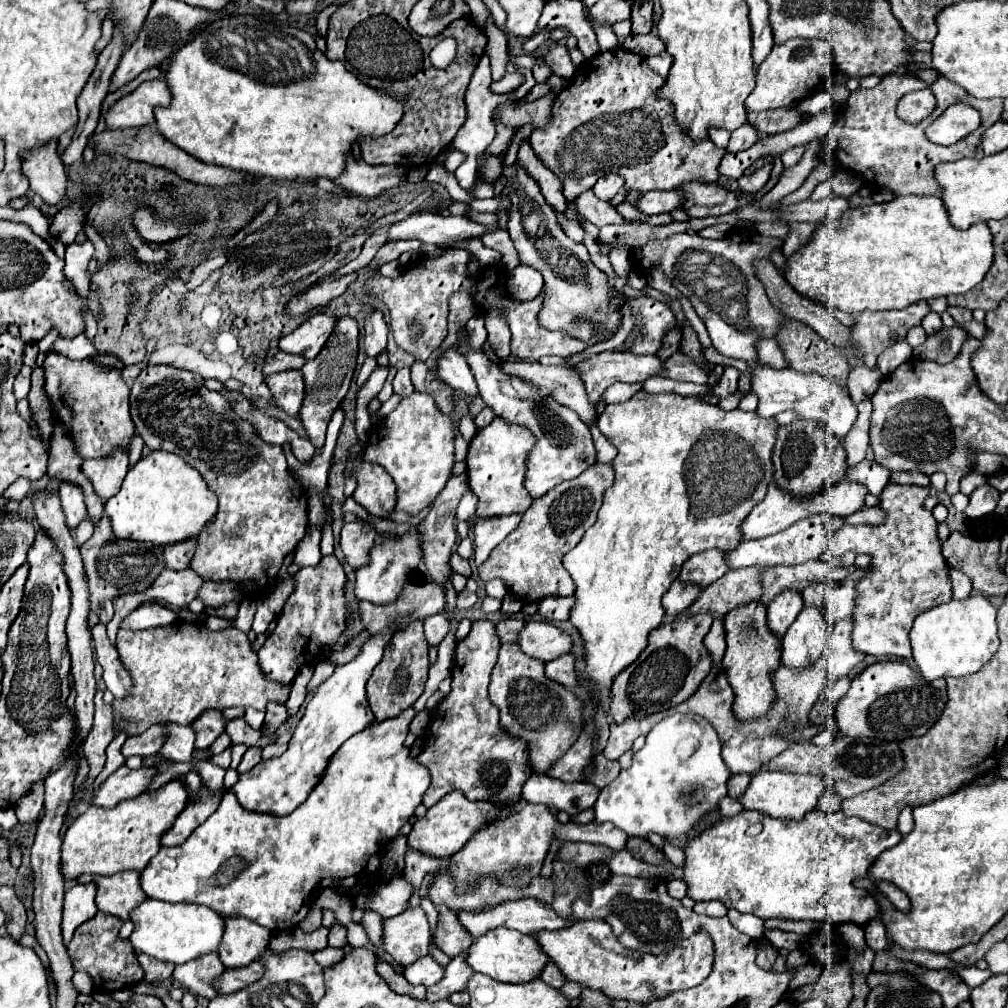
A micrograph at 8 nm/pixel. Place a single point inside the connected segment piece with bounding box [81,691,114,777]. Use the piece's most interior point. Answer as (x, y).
(101, 734)

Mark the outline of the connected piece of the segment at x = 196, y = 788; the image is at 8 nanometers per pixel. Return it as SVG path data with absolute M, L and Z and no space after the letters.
M195 771L189 772L185 776L185 782L189 788L189 797L192 802L197 801L197 795L201 789L202 783L200 776Z

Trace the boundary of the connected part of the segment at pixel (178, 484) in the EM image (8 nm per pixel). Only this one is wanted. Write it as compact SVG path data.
M152 451L128 469L120 491L106 499L104 513L110 517L112 531L118 539L168 545L198 537L204 523L214 517L216 507L216 495L208 491L196 469L188 467L184 459L174 453Z

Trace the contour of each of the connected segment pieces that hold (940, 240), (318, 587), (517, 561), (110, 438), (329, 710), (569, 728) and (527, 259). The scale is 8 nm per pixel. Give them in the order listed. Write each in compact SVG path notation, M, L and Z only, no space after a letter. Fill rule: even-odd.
M904 195L890 203L858 207L842 215L842 219L830 219L818 227L812 243L804 245L788 259L786 281L800 293L814 301L822 301L828 309L840 309L846 313L860 313L864 309L904 309L914 301L926 301L948 295L962 295L976 287L990 271L994 261L992 231L988 225L976 223L968 231L952 227L944 201L934 195Z
M334 555L322 557L316 567L304 567L294 575L294 591L284 603L284 609L280 617L276 619L276 629L268 635L266 643L258 651L258 663L262 673L266 675L268 681L278 681L282 685L292 685L294 677L304 665L314 665L318 659L318 653L322 653L322 647L338 643L342 631L346 629L346 573L340 565L340 561Z
M594 463L582 475L556 485L546 495L538 497L522 515L520 527L492 551L492 555L478 567L482 581L500 577L508 591L522 601L540 601L550 595L574 595L574 583L562 567L562 557L578 545L584 531L592 527L602 507L602 495L612 485L614 473L610 465Z
M48 351L44 359L44 391L50 411L58 423L68 429L74 453L82 459L106 455L112 447L130 443L134 423L130 419L130 387L116 367L102 367L96 359L70 359L62 353Z
M388 631L388 635L372 635L354 661L336 667L332 677L316 689L306 705L304 717L292 733L288 749L280 757L262 759L256 767L252 767L252 771L240 775L238 783L232 787L232 793L238 797L238 803L244 809L270 815L292 813L300 803L304 803L308 793L322 779L328 759L338 751L338 747L348 737L370 727L376 721L364 687L368 677L372 675L372 669L382 659L384 647L390 641L392 633L394 631Z
M516 643L502 645L498 663L492 669L488 687L490 701L500 709L500 729L512 739L524 739L528 763L540 775L548 775L552 765L564 755L582 731L582 699L560 683L544 675L544 663L532 659Z
M516 163L516 169L518 169L516 173L518 183L514 185L510 193L512 211L510 211L510 221L508 221L508 233L520 255L520 263L534 267L544 277L544 287L542 287L544 301L538 313L538 323L548 331L566 331L574 339L580 339L580 341L614 337L622 327L622 309L612 303L608 275L592 263L586 247L582 243L570 241L564 235L564 231L558 227L558 223L552 221L550 217L542 217L540 223L536 223L536 227L526 227L524 219L532 217L532 205L528 205L530 201L528 197L540 195L540 193L536 189L538 187L536 181L528 177L526 171L518 163ZM554 253L556 253L556 261L548 259Z

